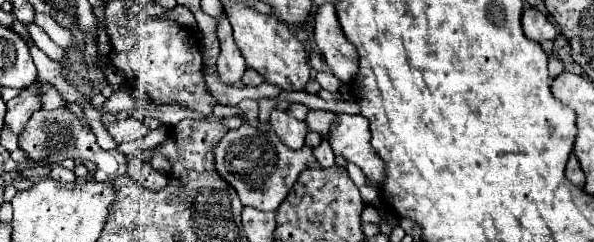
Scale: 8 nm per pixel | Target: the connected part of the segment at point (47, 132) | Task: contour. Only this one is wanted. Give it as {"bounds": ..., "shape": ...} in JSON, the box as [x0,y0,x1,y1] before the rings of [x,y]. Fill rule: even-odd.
{"bounds":[18,108,128,180],"shape":[[[56,108],[56,110],[38,110],[30,116],[30,120],[26,122],[22,134],[18,136],[20,140],[20,148],[26,152],[28,158],[32,160],[38,160],[42,164],[60,164],[62,160],[66,158],[82,158],[82,160],[90,160],[98,166],[98,172],[100,172],[100,180],[108,180],[112,176],[124,176],[128,174],[126,172],[126,156],[122,156],[120,152],[116,150],[102,150],[98,144],[96,144],[96,138],[94,134],[84,128],[80,124],[80,120],[68,110],[68,108]]]}

